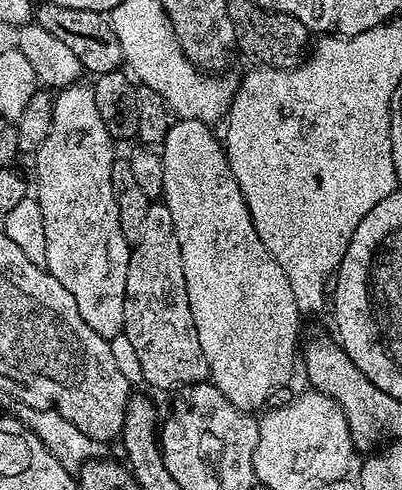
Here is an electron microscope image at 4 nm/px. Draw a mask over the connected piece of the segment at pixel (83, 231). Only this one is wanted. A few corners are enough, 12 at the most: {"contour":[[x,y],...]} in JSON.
{"contour":[[89,84],[53,94],[33,154],[44,267],[122,333],[132,245]]}

